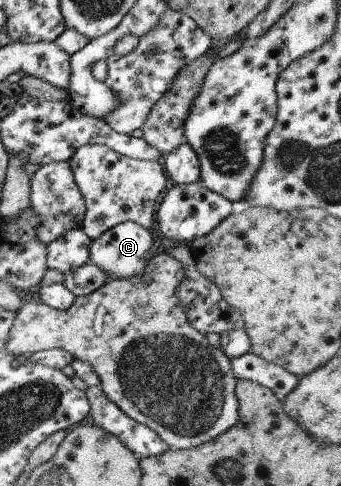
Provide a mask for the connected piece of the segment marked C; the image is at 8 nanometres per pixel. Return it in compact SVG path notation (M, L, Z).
M125 221L116 224L113 228L106 230L99 238L91 240L89 244L89 260L97 268L103 270L109 280L119 278L133 278L143 274L145 264L149 260L149 250L153 246L153 236L151 232L136 222Z

